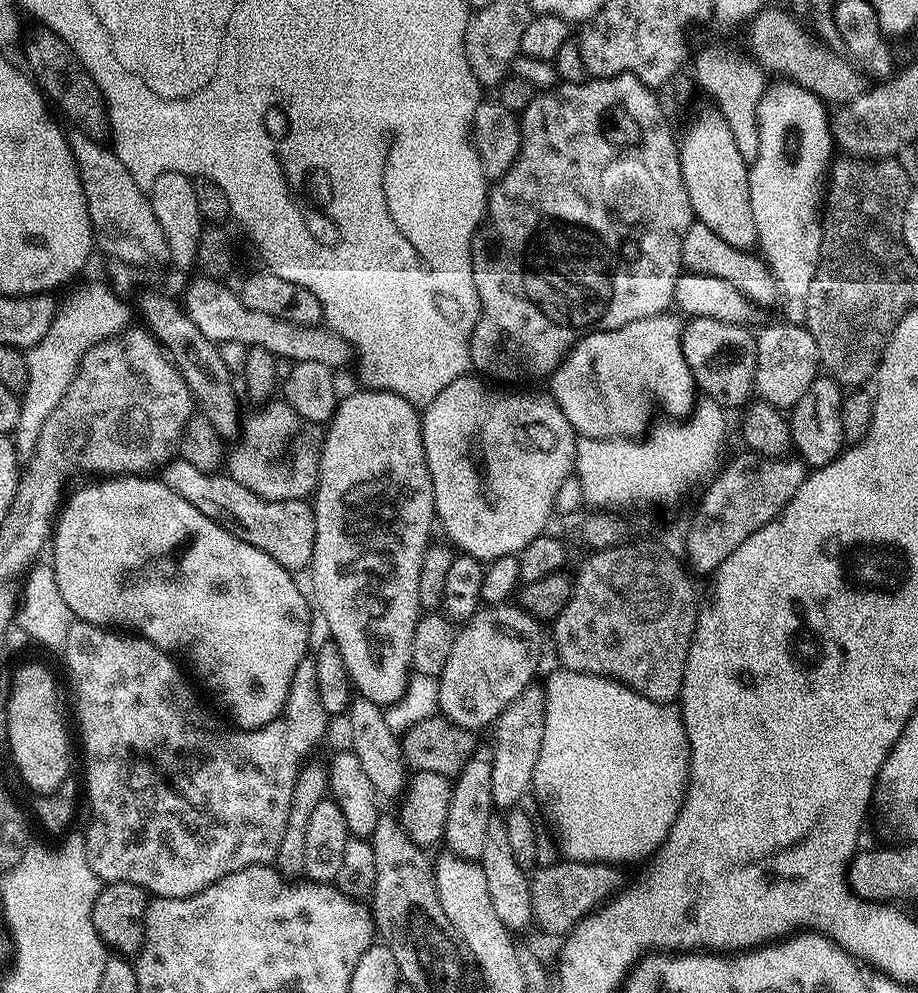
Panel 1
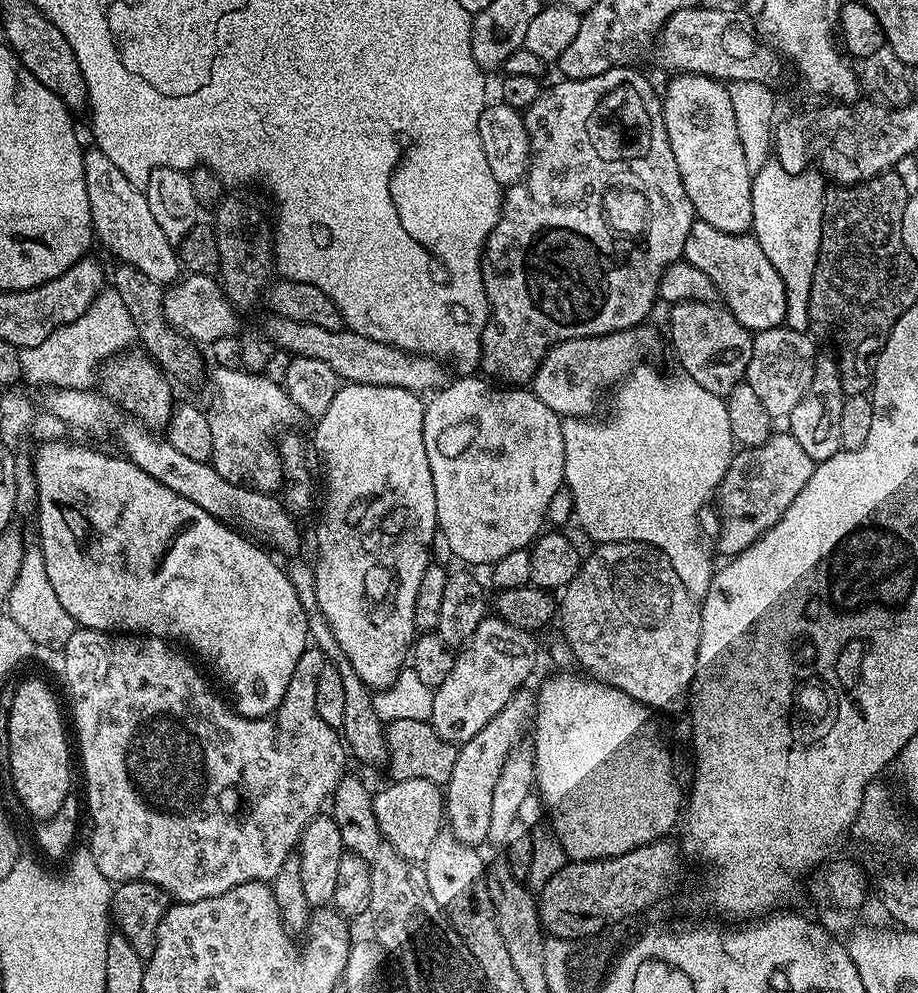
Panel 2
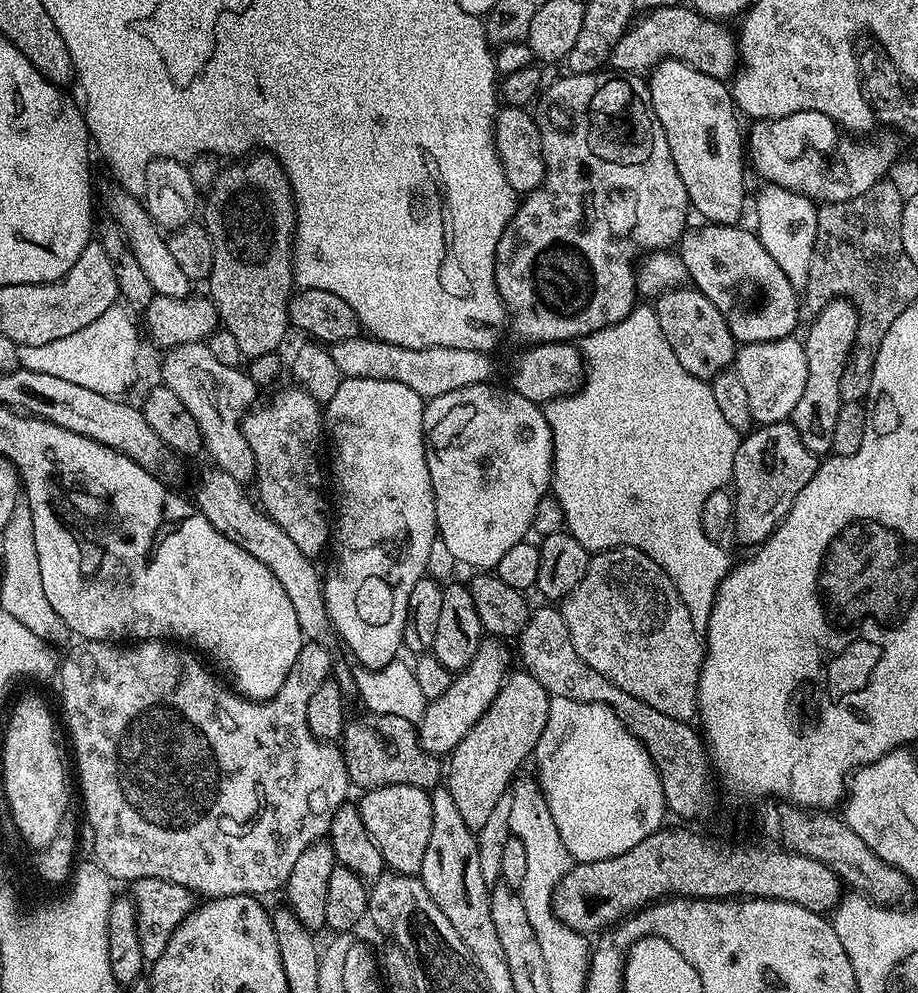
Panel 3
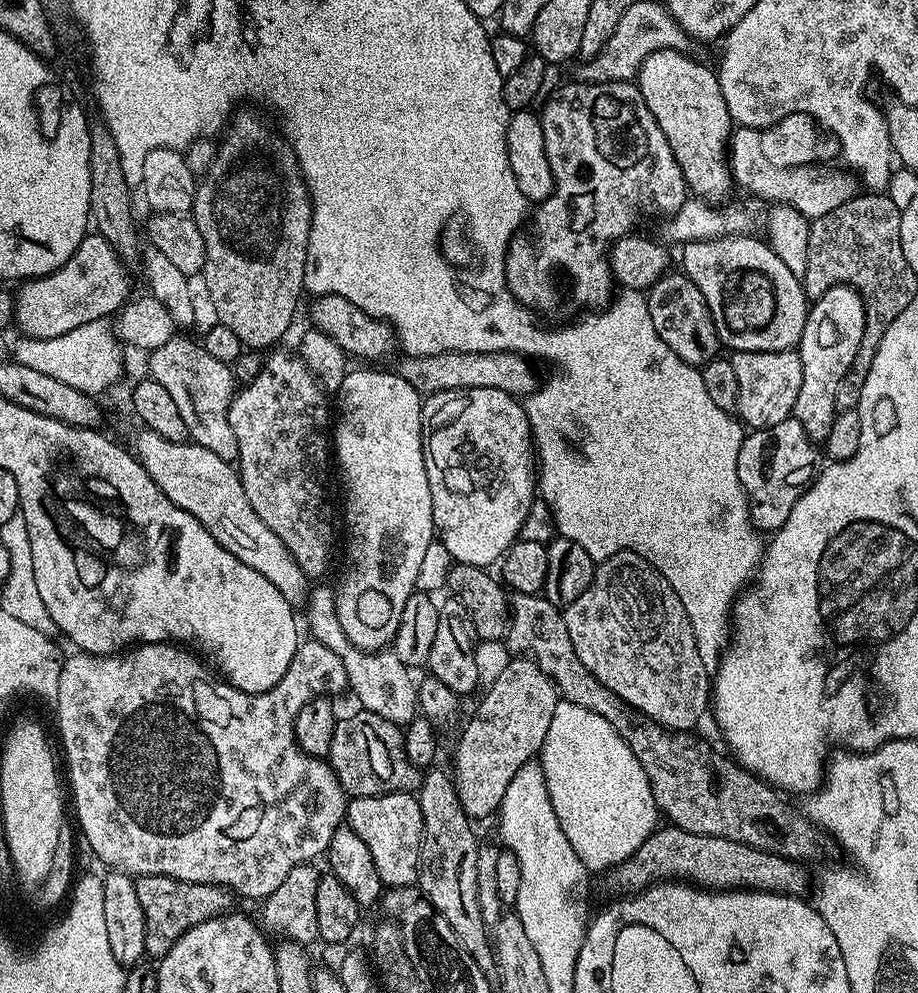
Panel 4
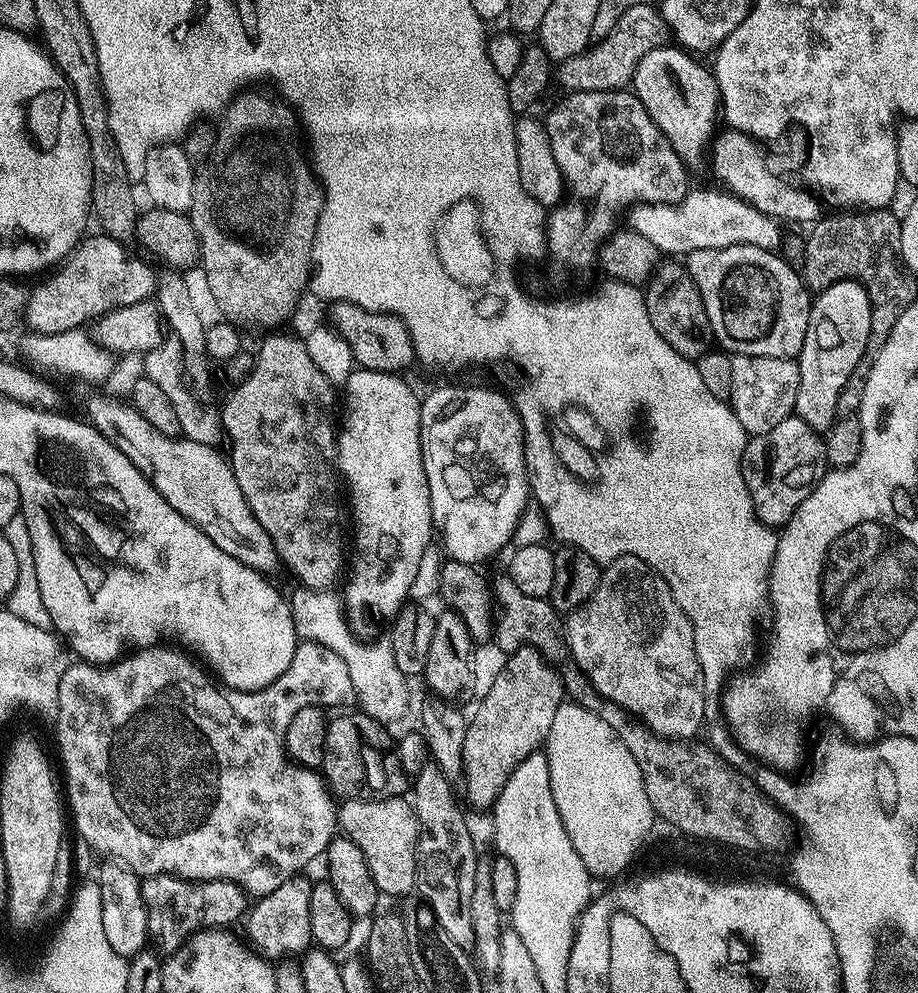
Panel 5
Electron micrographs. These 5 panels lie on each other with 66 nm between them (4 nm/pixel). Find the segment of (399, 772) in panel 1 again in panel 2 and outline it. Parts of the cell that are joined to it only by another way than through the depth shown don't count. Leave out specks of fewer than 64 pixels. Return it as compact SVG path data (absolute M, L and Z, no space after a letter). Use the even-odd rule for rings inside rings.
M311 563L287 565L286 571L288 580L298 594L298 602L302 602L302 610L306 610L309 639L312 641L313 647L322 650L327 663L332 664L341 675L342 687L346 694L346 707L344 707L342 717L343 743L346 745L347 751L349 748L362 763L383 765L388 758L388 742L385 725L378 718L378 714L374 714L373 689L369 688L366 682L362 682L362 678L358 678L358 672L354 670L354 666L346 658L346 652L339 645L338 638L335 637L326 616L322 614L318 606L316 573L313 565Z

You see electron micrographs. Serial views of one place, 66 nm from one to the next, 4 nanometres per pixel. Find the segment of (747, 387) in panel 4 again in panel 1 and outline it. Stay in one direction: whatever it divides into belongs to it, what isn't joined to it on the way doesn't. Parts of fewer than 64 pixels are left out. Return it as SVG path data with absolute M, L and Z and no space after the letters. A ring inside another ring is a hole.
M779 322L764 328L756 336L756 386L755 395L781 410L791 410L810 390L822 365L818 346L803 324Z

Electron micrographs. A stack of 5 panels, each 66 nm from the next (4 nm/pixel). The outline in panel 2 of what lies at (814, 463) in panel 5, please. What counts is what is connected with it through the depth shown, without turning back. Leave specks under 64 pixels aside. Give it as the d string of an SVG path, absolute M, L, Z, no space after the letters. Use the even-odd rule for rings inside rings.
M781 430L753 448L741 447L733 455L730 466L714 493L714 504L720 507L720 537L716 544L724 558L737 556L752 543L782 514L794 498L798 498L802 486L810 482L814 461L787 431Z

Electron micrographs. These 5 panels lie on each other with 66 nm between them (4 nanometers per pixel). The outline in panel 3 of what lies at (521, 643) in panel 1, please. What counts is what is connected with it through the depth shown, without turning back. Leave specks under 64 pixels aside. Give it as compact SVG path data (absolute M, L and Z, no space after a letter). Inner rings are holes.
M485 639L470 666L453 679L450 690L446 690L442 698L428 702L418 721L418 739L431 756L444 758L451 754L458 742L462 742L462 738L470 734L470 728L486 714L486 710L490 710L490 706L498 698L510 667L508 668L503 650L496 644L499 643L495 639Z

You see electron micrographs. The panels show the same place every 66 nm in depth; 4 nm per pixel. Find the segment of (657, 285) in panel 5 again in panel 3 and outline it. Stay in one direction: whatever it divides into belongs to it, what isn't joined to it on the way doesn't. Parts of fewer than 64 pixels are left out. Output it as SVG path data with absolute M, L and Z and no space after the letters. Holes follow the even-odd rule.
M694 286L675 288L660 293L655 301L656 317L662 326L662 334L666 342L670 342L670 350L682 362L682 367L690 370L694 378L710 382L719 372L729 371L733 367L738 345L730 334L730 326L726 326L726 318L702 295Z

